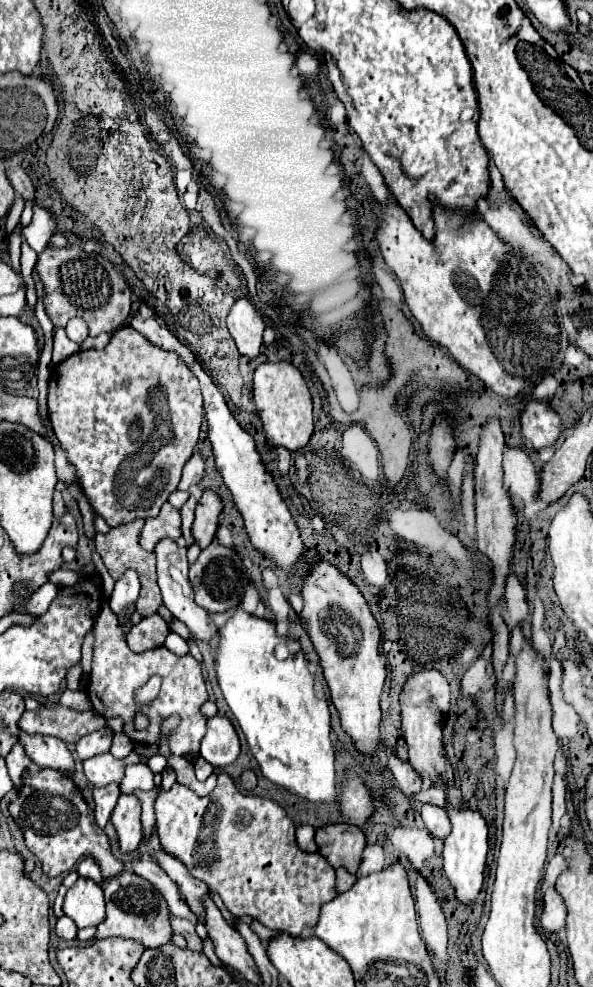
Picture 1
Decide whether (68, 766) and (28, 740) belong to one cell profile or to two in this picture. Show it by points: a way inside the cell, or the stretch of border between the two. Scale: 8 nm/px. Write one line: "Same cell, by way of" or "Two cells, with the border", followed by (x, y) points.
Same cell, by way of (51, 754)

